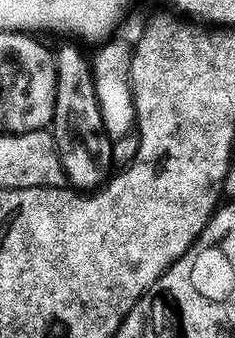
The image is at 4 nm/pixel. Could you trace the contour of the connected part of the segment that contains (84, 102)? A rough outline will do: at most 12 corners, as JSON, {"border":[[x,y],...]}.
{"border":[[54,52],[49,132],[67,182],[91,193],[110,168],[88,56]]}

